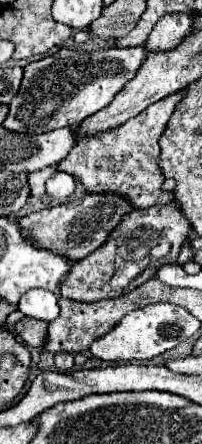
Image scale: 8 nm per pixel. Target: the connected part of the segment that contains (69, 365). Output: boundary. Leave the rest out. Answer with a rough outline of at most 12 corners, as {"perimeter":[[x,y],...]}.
{"perimeter":[[55,354],[55,366],[61,372],[75,368],[73,354]]}

